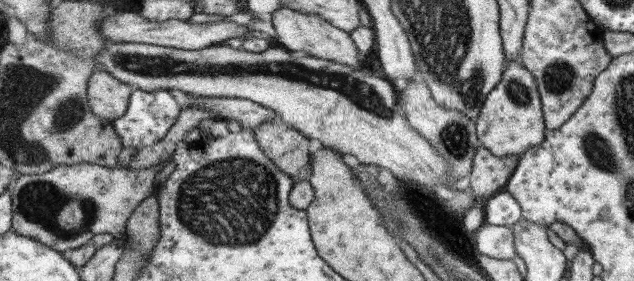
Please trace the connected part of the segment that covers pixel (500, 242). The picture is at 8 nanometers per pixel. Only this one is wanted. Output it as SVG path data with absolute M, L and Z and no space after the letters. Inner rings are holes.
M483 224L472 234L478 254L498 260L510 260L517 253L509 226Z

